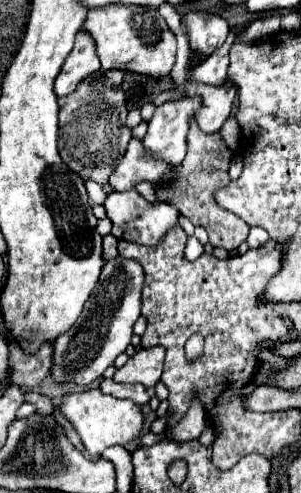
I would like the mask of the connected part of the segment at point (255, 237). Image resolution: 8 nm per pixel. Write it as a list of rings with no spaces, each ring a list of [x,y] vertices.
[[[252,227],[248,235],[248,245],[250,247],[262,247],[266,241],[270,241],[270,235],[262,227]]]

